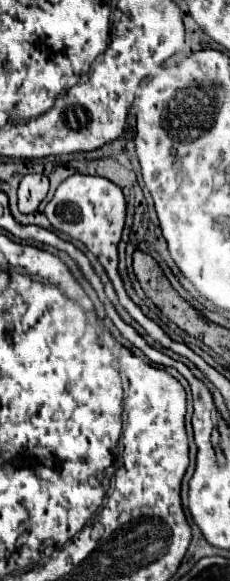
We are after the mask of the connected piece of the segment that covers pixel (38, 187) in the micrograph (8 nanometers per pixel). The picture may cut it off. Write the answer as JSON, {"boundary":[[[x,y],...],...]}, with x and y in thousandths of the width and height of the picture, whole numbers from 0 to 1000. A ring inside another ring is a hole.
{"boundary":[[[165,298],[104,301],[78,322],[78,360],[96,367],[148,367],[174,346],[209,332],[209,308]]]}

